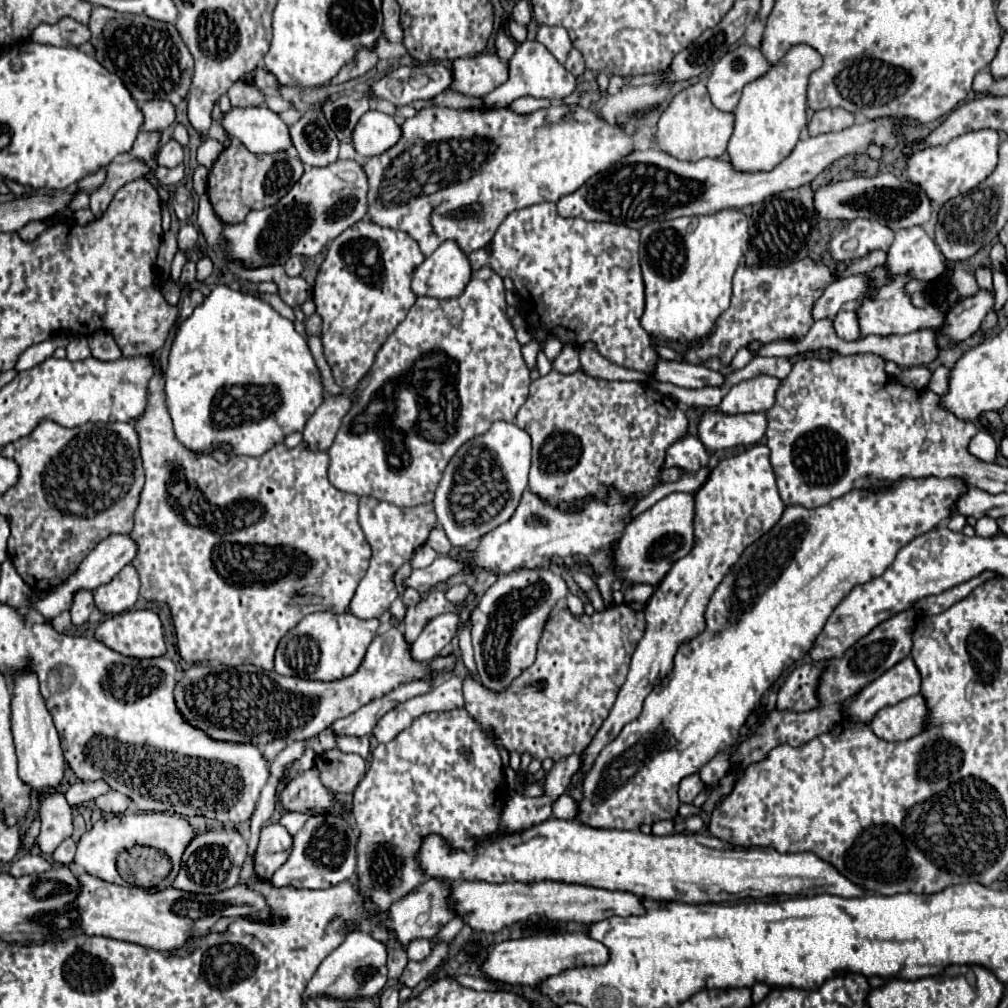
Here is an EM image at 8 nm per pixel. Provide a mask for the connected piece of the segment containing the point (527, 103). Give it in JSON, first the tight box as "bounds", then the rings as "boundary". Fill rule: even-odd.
{"bounds":[510,97,550,113],"boundary":[[[520,97],[518,101],[514,101],[512,105],[510,105],[510,109],[514,111],[514,113],[532,113],[532,111],[536,111],[536,109],[540,109],[540,107],[548,107],[550,105],[550,101],[548,99],[534,99],[534,97]]]}

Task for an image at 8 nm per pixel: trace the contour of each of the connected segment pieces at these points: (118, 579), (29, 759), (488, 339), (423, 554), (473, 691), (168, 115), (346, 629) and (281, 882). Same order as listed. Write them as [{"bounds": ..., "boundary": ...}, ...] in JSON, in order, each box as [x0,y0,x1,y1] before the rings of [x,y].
[{"bounds":[94,565,140,615],"boundary":[[[126,565],[110,583],[94,589],[96,607],[110,615],[128,611],[138,601],[138,587],[140,581],[136,569],[132,565]]]},{"bounds":[12,673,66,795],"boundary":[[[32,673],[14,677],[14,697],[12,697],[12,735],[18,757],[18,777],[32,789],[32,795],[44,795],[46,791],[60,789],[64,779],[66,759],[60,747],[58,731],[52,723],[52,717],[42,701],[38,679]]]},{"bounds":[328,267,530,507],"boundary":[[[484,267],[472,273],[464,293],[460,297],[452,297],[452,299],[436,299],[436,297],[418,297],[416,303],[412,305],[412,309],[408,311],[406,319],[396,327],[396,331],[386,339],[386,343],[380,347],[380,351],[376,353],[374,365],[370,367],[370,371],[364,375],[364,379],[358,383],[352,407],[348,409],[348,413],[342,419],[342,425],[336,433],[336,439],[332,443],[332,447],[328,449],[330,455],[330,467],[328,467],[328,477],[330,483],[346,493],[354,493],[354,495],[372,495],[372,497],[380,497],[388,503],[400,505],[400,507],[414,507],[420,503],[428,503],[434,497],[436,485],[442,479],[442,471],[446,469],[448,461],[452,459],[452,455],[460,449],[462,443],[466,443],[468,439],[486,433],[486,429],[490,429],[490,425],[494,421],[514,421],[518,409],[526,403],[528,397],[528,387],[530,387],[530,371],[526,369],[526,363],[522,359],[520,353],[520,343],[516,341],[514,329],[510,325],[506,311],[506,301],[504,301],[504,283],[502,277],[496,275],[492,269]]]},{"bounds":[410,543,436,569],"boundary":[[[426,543],[426,545],[422,545],[422,547],[418,547],[418,549],[414,551],[414,557],[412,557],[410,565],[412,565],[412,569],[424,569],[424,567],[428,567],[434,559],[436,559],[436,553],[434,553],[434,549],[430,549],[430,545]]]},{"bounds":[464,603,644,761],"boundary":[[[626,603],[614,605],[604,613],[594,613],[592,617],[584,615],[580,619],[574,617],[568,609],[552,613],[542,631],[534,665],[530,665],[526,673],[516,677],[514,685],[510,685],[506,693],[490,693],[488,689],[482,689],[482,685],[474,677],[464,679],[466,711],[482,725],[482,729],[488,729],[492,725],[494,733],[498,735],[496,745],[508,751],[518,753],[528,751],[534,759],[540,761],[544,761],[546,757],[558,761],[572,753],[582,753],[590,745],[602,723],[606,721],[616,701],[616,695],[626,681],[632,653],[642,635],[644,635],[644,613],[634,613]]]},{"bounds":[142,101,176,131],"boundary":[[[146,101],[142,105],[142,113],[144,113],[144,127],[148,131],[164,131],[166,127],[170,127],[176,121],[176,109],[170,101]]]},{"bounds":[274,613,378,681],"boundary":[[[310,613],[290,633],[286,633],[276,649],[274,671],[280,675],[292,675],[316,681],[336,681],[348,677],[358,669],[366,647],[372,643],[378,631],[378,619],[362,621],[350,613]]]},{"bounds":[270,817,356,889],"boundary":[[[310,817],[294,835],[288,861],[272,875],[270,885],[294,889],[328,889],[356,875],[356,835],[342,817]]]}]

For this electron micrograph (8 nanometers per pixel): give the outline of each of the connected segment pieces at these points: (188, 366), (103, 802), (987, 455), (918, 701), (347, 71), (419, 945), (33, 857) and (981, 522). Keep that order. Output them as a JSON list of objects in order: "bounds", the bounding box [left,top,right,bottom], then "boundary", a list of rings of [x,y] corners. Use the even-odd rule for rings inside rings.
[{"bounds":[166,285,324,463],"boundary":[[[216,285],[212,289],[212,293],[204,299],[204,303],[194,309],[194,313],[180,325],[180,331],[176,333],[174,341],[172,341],[172,349],[170,349],[170,357],[168,357],[168,367],[166,367],[166,407],[168,413],[172,417],[172,425],[174,425],[174,435],[176,439],[192,453],[212,453],[212,457],[218,463],[226,463],[230,457],[236,455],[248,455],[248,457],[258,457],[264,455],[266,451],[270,451],[274,445],[284,443],[286,435],[294,433],[294,431],[304,431],[306,421],[314,415],[314,411],[322,405],[324,401],[324,381],[322,381],[322,373],[312,357],[312,351],[306,343],[306,337],[300,335],[294,329],[294,323],[288,321],[286,317],[282,317],[276,309],[272,309],[268,303],[252,297],[252,295],[244,295],[240,291],[232,291],[226,285]],[[222,445],[228,445],[230,451],[214,451]]]},{"bounds":[94,791,132,815],"boundary":[[[110,791],[110,793],[102,795],[102,797],[98,797],[94,803],[96,803],[98,809],[102,809],[102,811],[108,813],[108,815],[120,815],[120,813],[124,813],[124,811],[130,809],[132,799],[126,797],[124,793]]]},{"bounds":[970,431,998,463],"boundary":[[[978,431],[978,435],[970,441],[970,453],[974,453],[978,459],[990,463],[998,455],[998,443],[990,433]]]},{"bounds":[870,695,926,741],"boundary":[[[922,695],[908,697],[898,705],[880,709],[870,723],[876,737],[884,741],[906,741],[924,729],[926,703]]]},{"bounds":[330,49,376,85],"boundary":[[[370,49],[370,53],[358,53],[358,57],[350,63],[350,65],[344,65],[340,69],[340,73],[330,81],[330,85],[338,85],[338,83],[346,83],[350,79],[356,79],[360,75],[364,75],[370,67],[376,65],[376,49]]]},{"bounds":[406,941,432,961],"boundary":[[[412,941],[406,949],[410,961],[424,961],[432,953],[432,945],[428,941]]]},{"bounds":[12,853,52,877],"boundary":[[[28,853],[20,857],[18,861],[12,863],[12,877],[22,877],[22,875],[32,875],[32,873],[44,873],[52,865],[38,853]]]},{"bounds":[976,517,998,537],"boundary":[[[982,517],[976,521],[976,535],[980,537],[996,537],[998,535],[998,525],[992,517]]]}]

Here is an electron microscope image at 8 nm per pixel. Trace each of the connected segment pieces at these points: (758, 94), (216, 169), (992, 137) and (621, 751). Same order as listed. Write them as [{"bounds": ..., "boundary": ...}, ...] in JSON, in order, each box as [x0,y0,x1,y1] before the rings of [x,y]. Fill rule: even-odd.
[{"bounds":[728,45,822,171],"boundary":[[[796,45],[766,77],[752,81],[742,91],[742,99],[734,111],[734,133],[728,143],[730,163],[736,171],[772,171],[796,147],[802,129],[806,127],[806,85],[808,75],[822,65],[822,59],[808,45]]]},{"bounds":[208,143,304,223],"boundary":[[[242,143],[230,145],[220,153],[208,175],[208,197],[214,207],[214,213],[224,223],[244,221],[250,209],[264,209],[278,203],[304,173],[300,157],[288,155],[284,151],[272,155],[250,153]]]},{"bounds":[904,129,1000,205],"boundary":[[[980,129],[980,131],[964,133],[960,137],[954,137],[946,145],[924,147],[912,153],[906,159],[904,177],[912,185],[918,185],[932,203],[944,205],[950,199],[974,189],[980,181],[984,181],[996,169],[998,145],[1000,145],[1000,139],[994,129]]]},{"bounds":[576,479,966,831],"boundary":[[[902,479],[882,493],[850,491],[818,509],[802,509],[800,505],[786,507],[774,529],[750,545],[742,553],[738,565],[734,565],[718,585],[706,607],[704,633],[678,649],[672,673],[646,697],[640,717],[628,723],[620,735],[598,753],[592,769],[582,781],[584,797],[578,801],[576,819],[596,829],[628,831],[638,831],[644,823],[654,825],[658,821],[672,821],[680,807],[680,781],[698,773],[718,751],[736,743],[740,727],[744,727],[766,689],[786,667],[810,651],[836,605],[856,585],[880,577],[892,565],[902,545],[908,545],[914,537],[928,533],[950,517],[952,503],[964,491],[966,485],[958,479]]]}]

